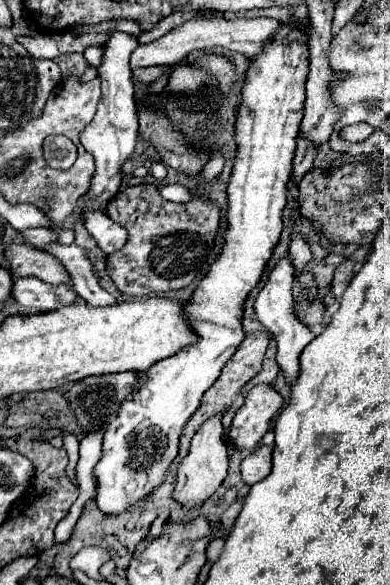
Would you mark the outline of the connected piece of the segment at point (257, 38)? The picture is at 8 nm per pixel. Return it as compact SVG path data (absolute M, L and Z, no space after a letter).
M258 17L258 19L234 19L234 21L226 21L226 19L194 19L188 21L176 29L172 29L170 33L166 33L164 37L146 43L146 45L138 45L138 49L130 55L130 67L150 67L150 65L172 65L176 61L186 59L186 55L194 53L194 51L202 51L202 49L210 49L210 47L226 47L232 51L240 51L244 53L248 59L254 59L262 47L272 39L274 31L280 27L280 23L276 19L268 19L268 17Z

